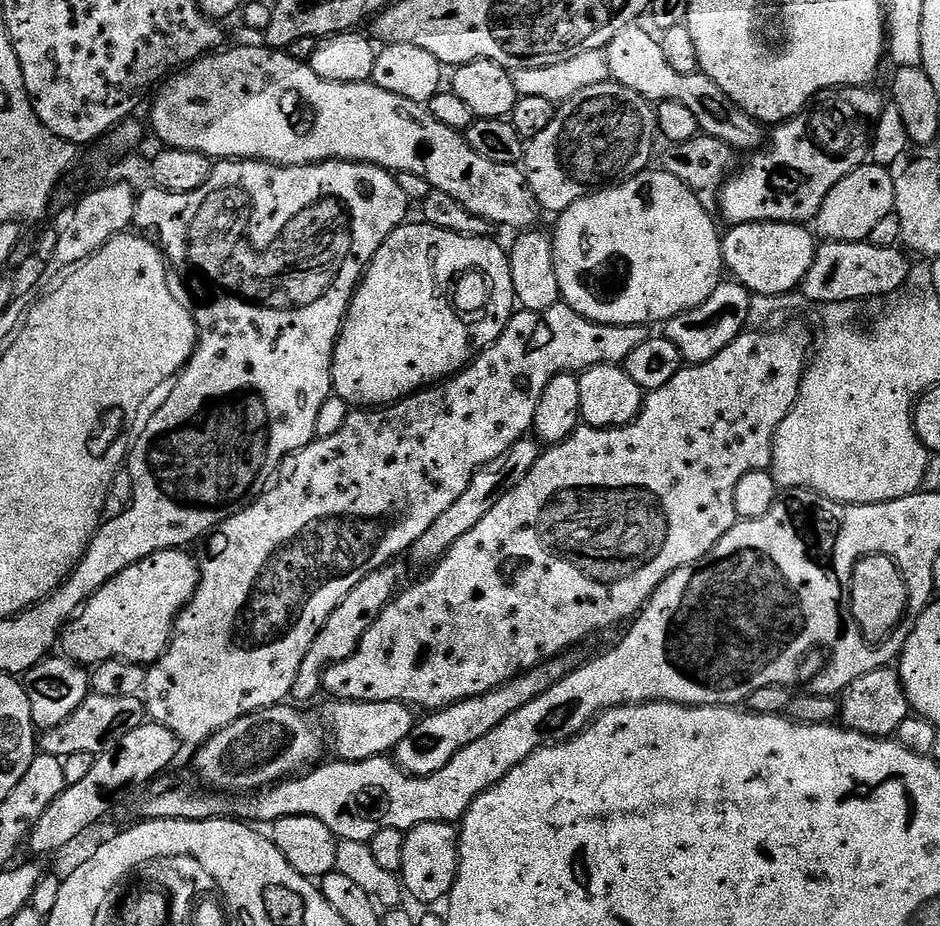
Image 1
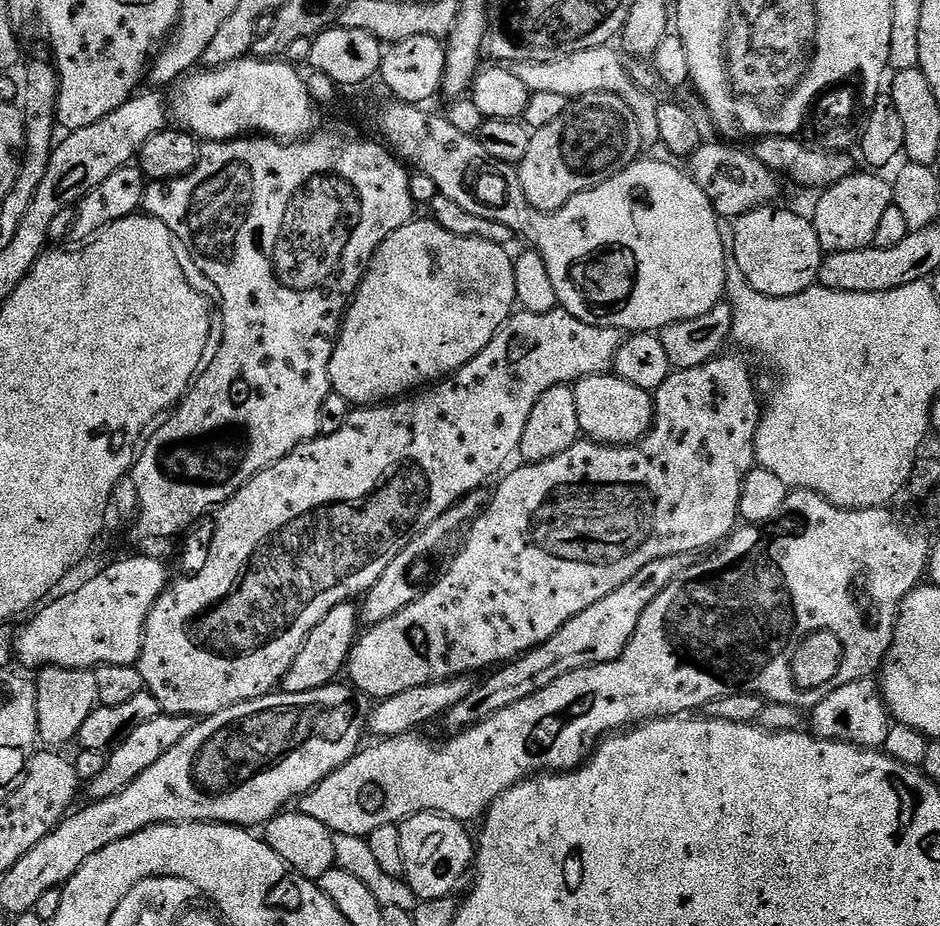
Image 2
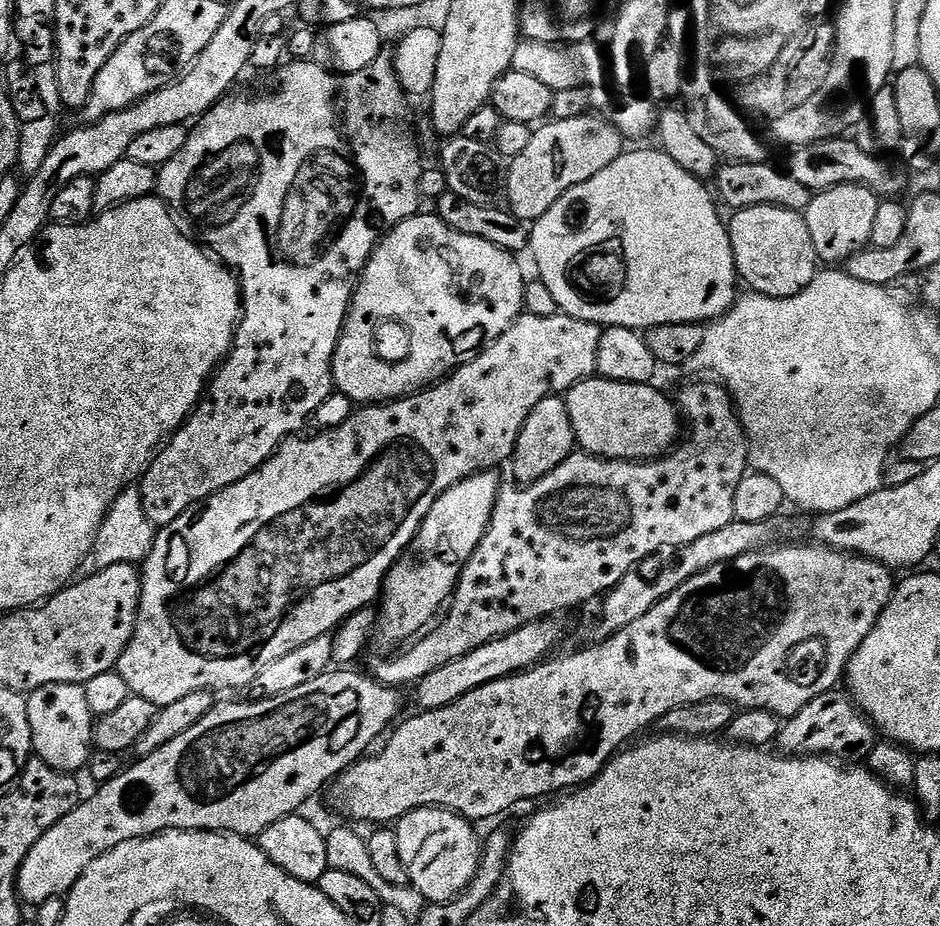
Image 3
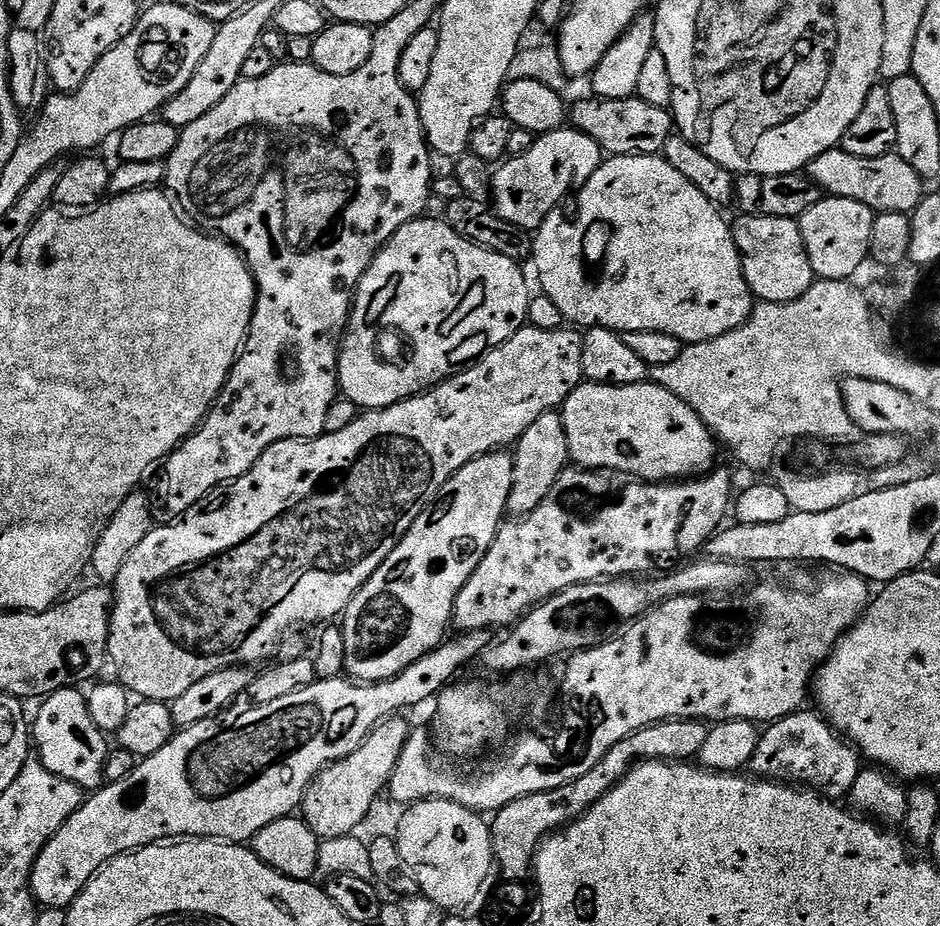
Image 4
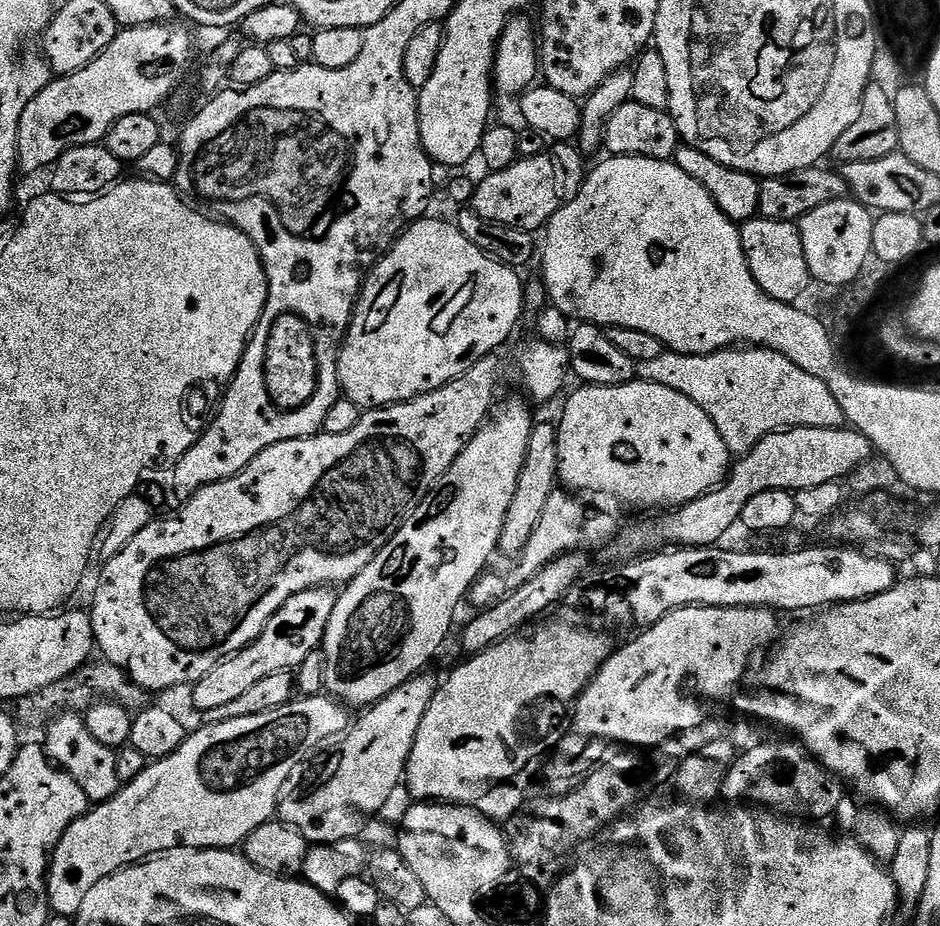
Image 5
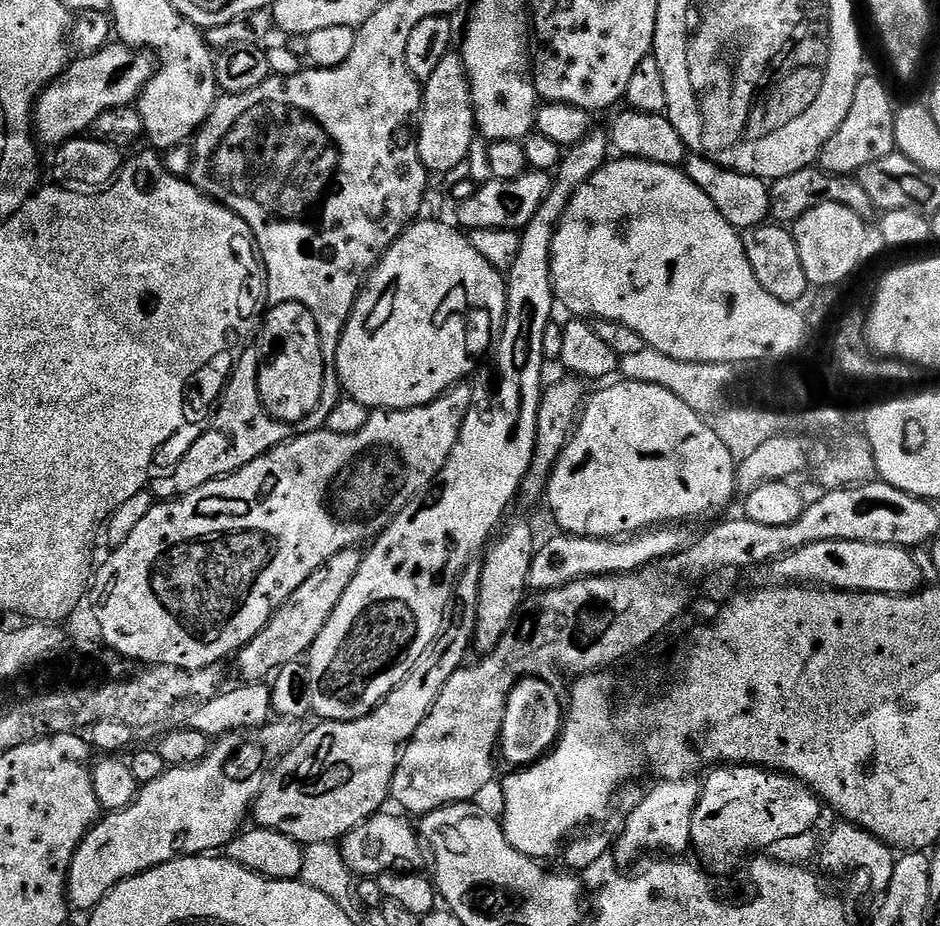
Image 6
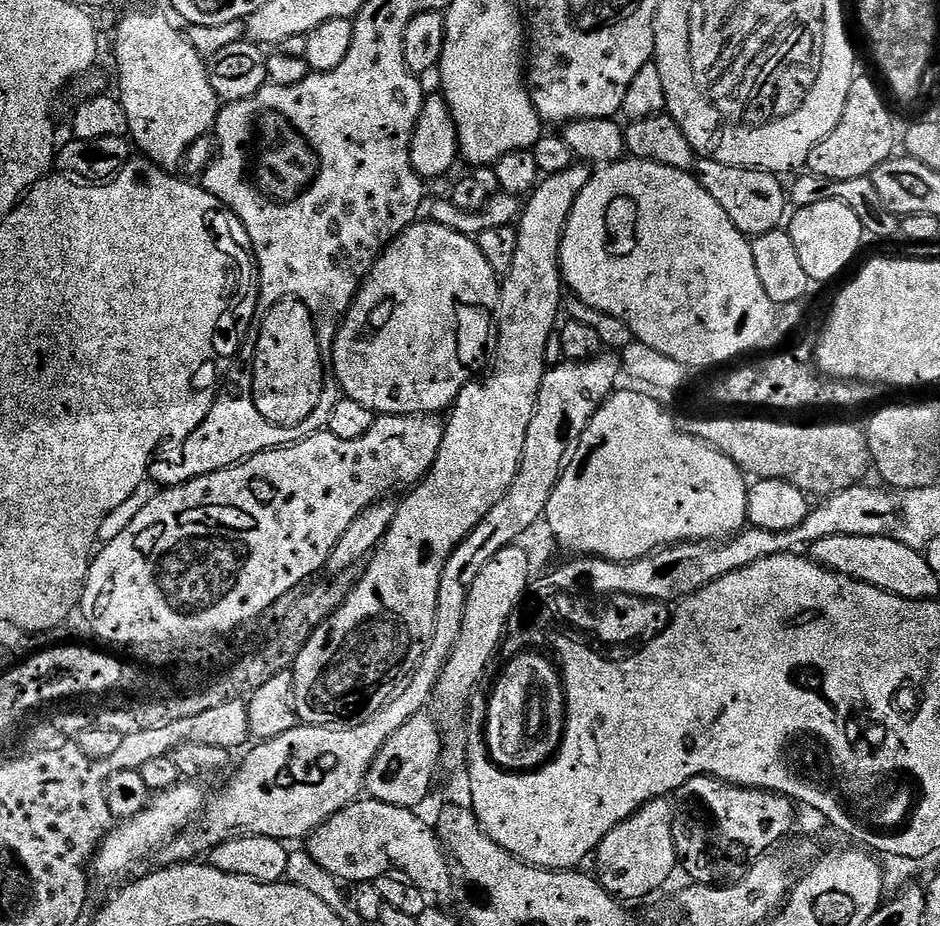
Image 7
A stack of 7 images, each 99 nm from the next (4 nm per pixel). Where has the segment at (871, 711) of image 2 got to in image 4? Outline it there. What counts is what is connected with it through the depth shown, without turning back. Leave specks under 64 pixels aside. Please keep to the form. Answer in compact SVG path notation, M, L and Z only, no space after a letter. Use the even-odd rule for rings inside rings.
M816 710L791 712L786 718L773 720L761 731L750 765L757 777L803 786L837 802L847 797L861 767L860 749L851 740L841 736Z

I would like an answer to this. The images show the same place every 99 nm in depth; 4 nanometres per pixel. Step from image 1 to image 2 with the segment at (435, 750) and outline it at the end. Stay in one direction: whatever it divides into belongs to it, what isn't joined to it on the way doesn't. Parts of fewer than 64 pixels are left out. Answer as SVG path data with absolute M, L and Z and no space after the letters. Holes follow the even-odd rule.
M693 553L674 554L666 558L658 558L654 562L646 562L630 582L622 582L614 594L606 594L602 602L594 602L594 606L586 606L582 614L574 614L558 634L554 634L547 642L538 648L532 648L524 655L503 666L497 667L491 674L485 675L484 681L477 683L443 717L442 724L449 729L449 733L463 732L465 728L474 726L486 718L490 718L498 710L506 710L506 706L514 706L514 702L522 702L522 698L530 698L530 694L538 694L538 690L546 690L550 682L570 674L574 670L582 670L590 666L598 666L606 662L614 662L623 654L628 645L628 639L638 630L640 615L694 563Z

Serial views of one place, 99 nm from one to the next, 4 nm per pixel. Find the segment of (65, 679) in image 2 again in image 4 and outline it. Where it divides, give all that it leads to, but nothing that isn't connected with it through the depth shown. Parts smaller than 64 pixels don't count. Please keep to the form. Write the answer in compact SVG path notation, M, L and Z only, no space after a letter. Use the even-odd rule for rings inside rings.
M79 687L63 688L57 692L51 692L50 695L43 697L40 709L30 724L30 736L34 741L34 748L38 751L38 758L58 778L66 778L74 782L78 787L85 790L96 790L105 783L104 767L106 758L110 751L109 737L98 726L94 726L94 718L90 718L90 706L88 705L87 695Z

